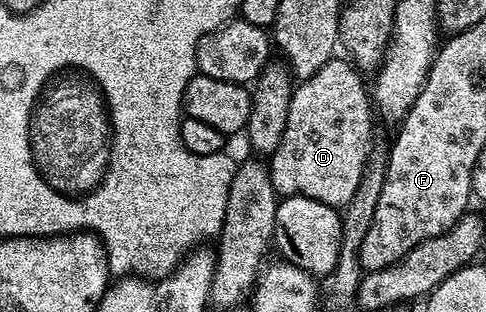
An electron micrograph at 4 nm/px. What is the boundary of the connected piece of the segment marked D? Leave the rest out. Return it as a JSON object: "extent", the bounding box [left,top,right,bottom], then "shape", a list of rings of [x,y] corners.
{"extent":[267,57,375,209],"shape":[[[334,57],[327,60],[316,73],[300,80],[293,88],[283,141],[279,141],[279,149],[275,149],[267,163],[278,196],[302,195],[323,201],[329,207],[344,209],[351,197],[355,197],[355,189],[359,189],[359,181],[367,169],[365,154],[369,151],[369,134],[373,131],[375,111],[367,83],[361,80],[362,72],[352,62],[342,59]]]}

